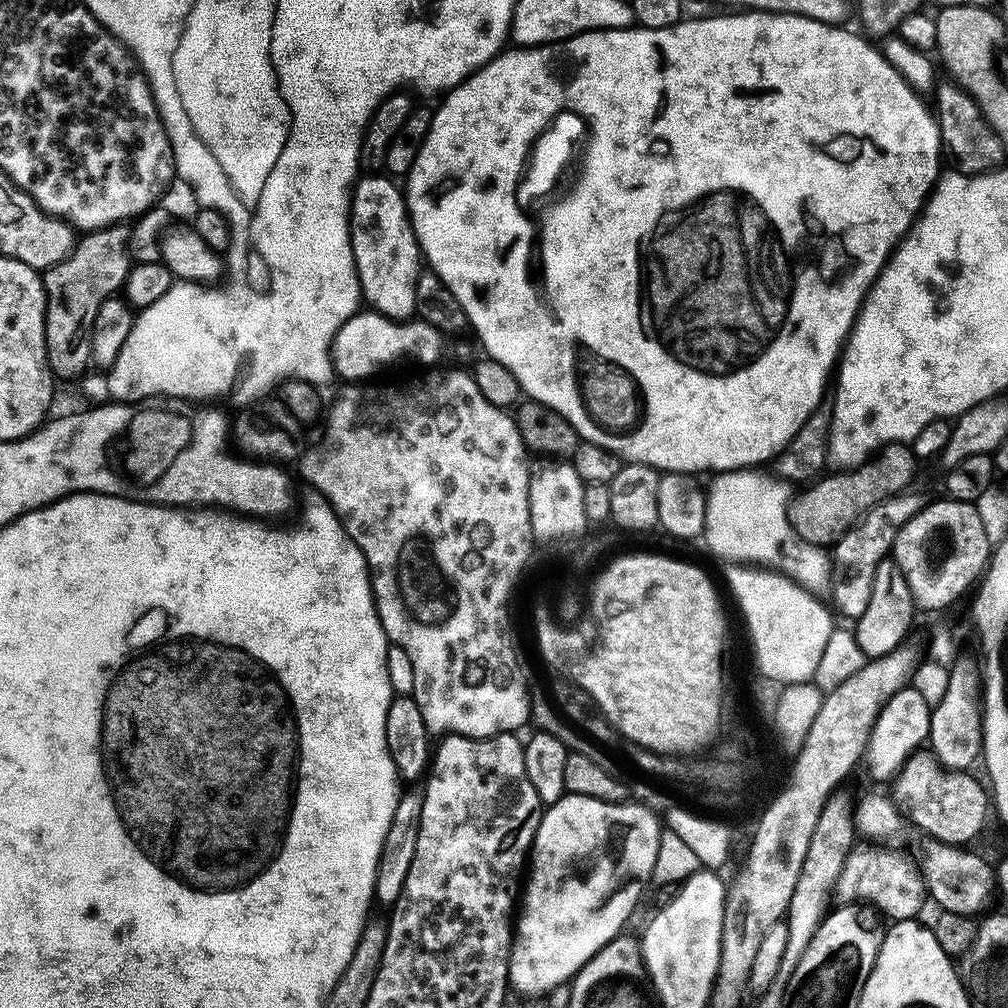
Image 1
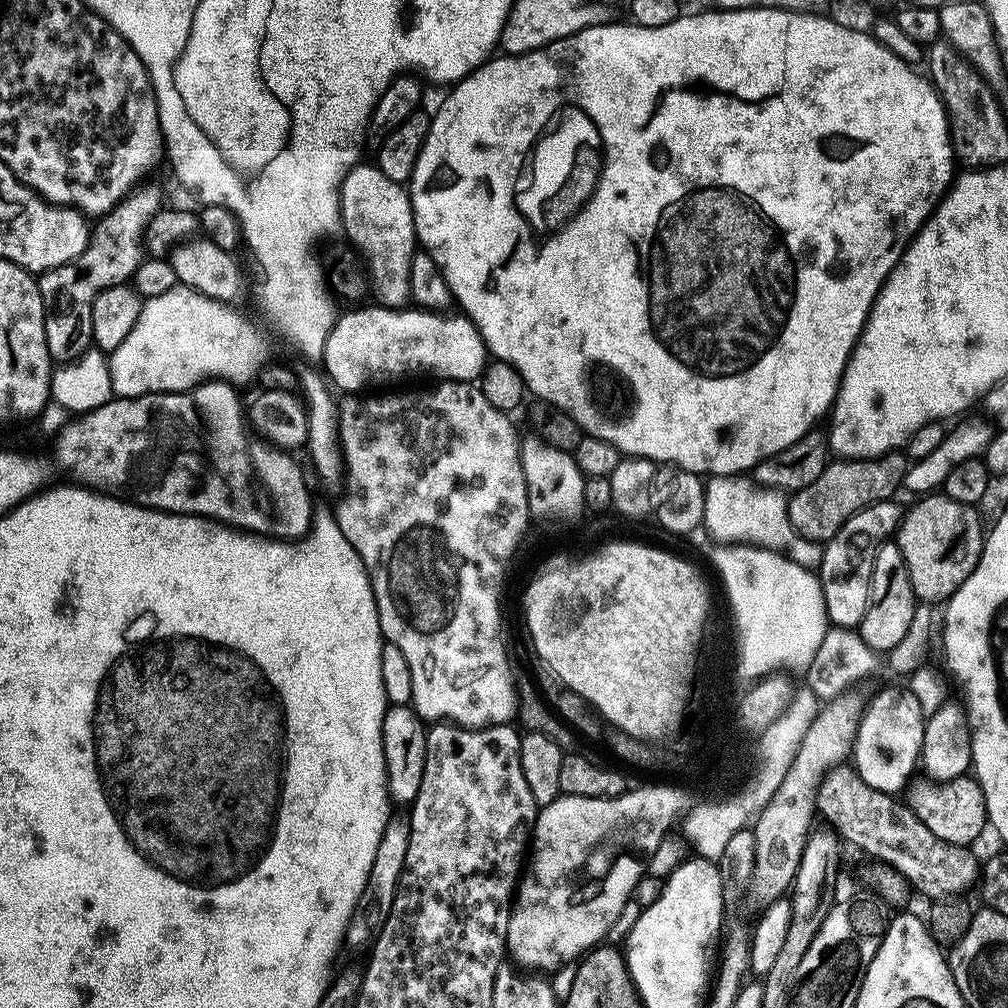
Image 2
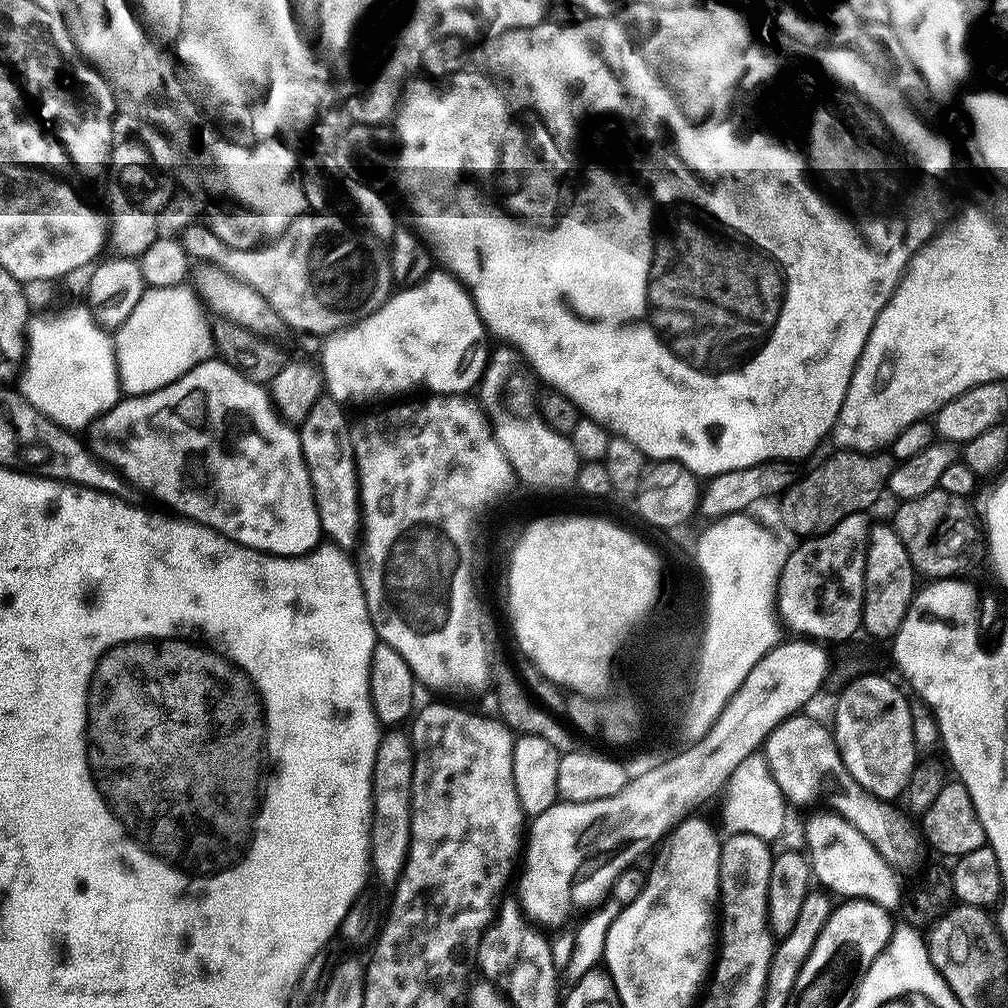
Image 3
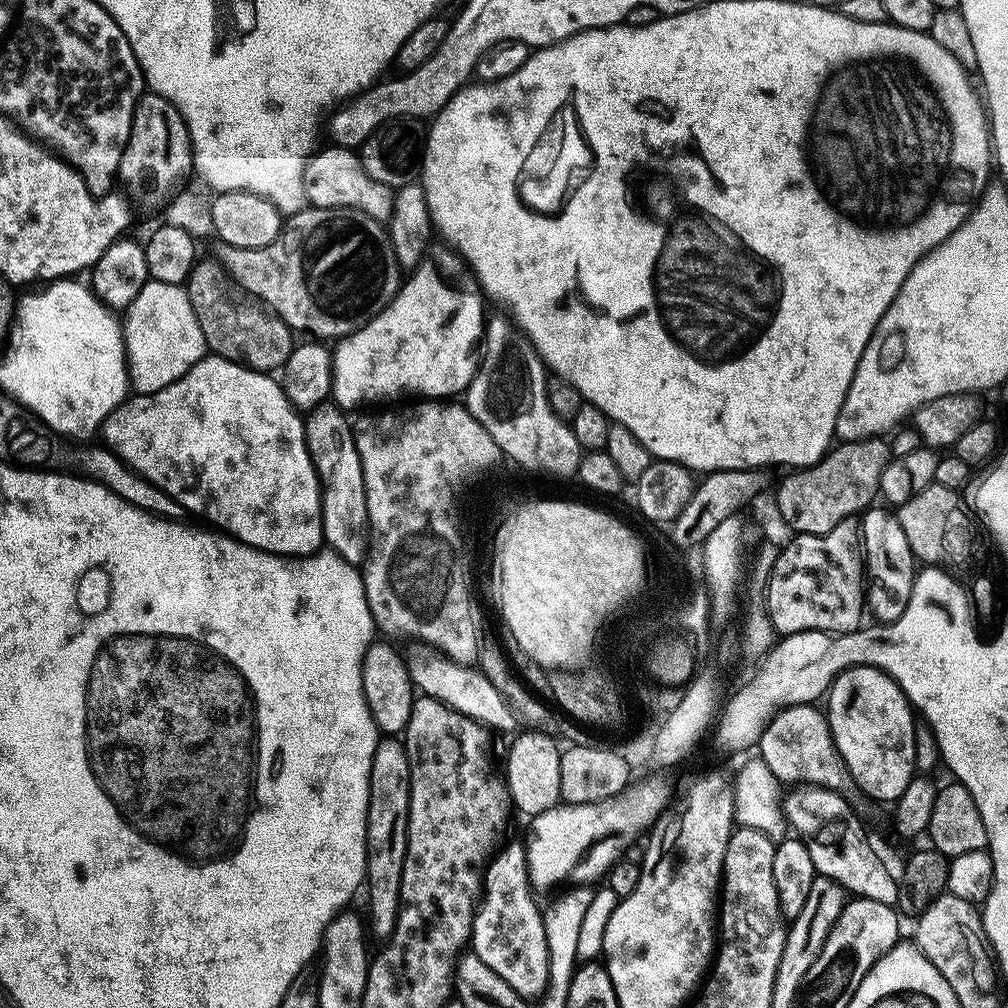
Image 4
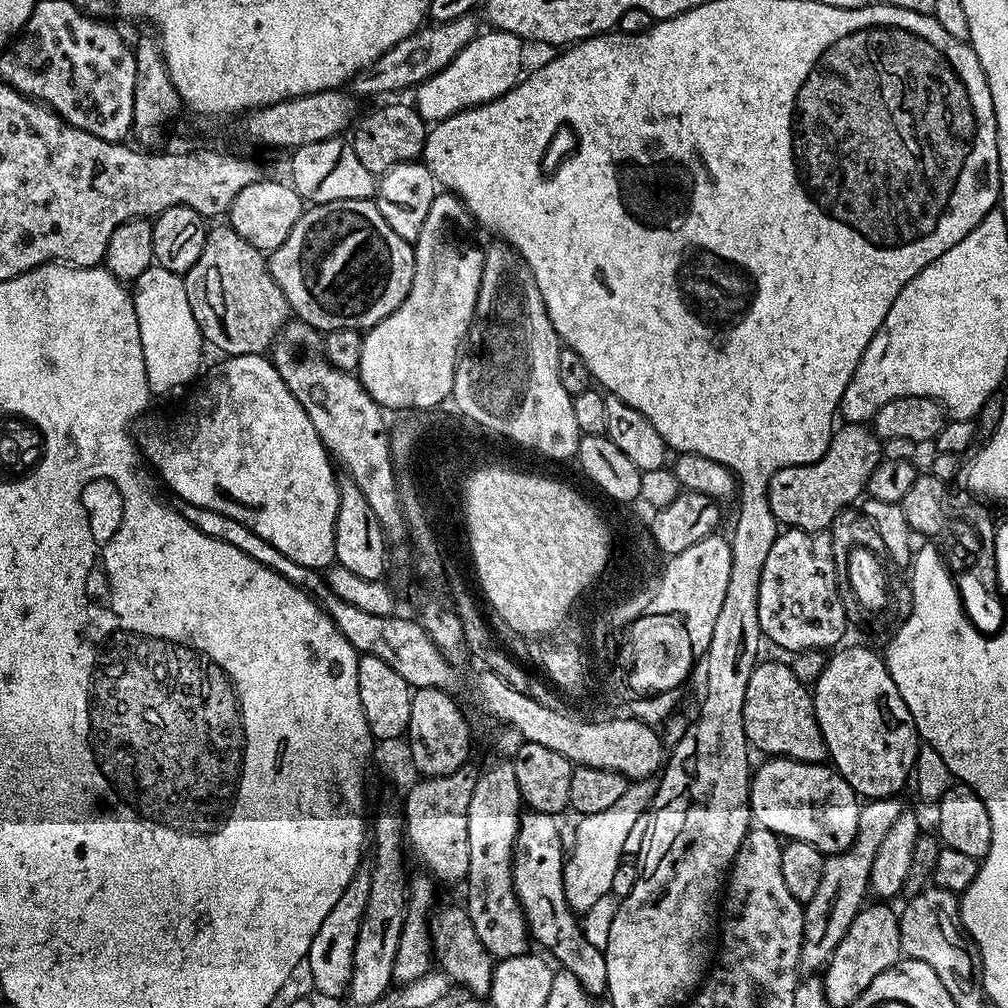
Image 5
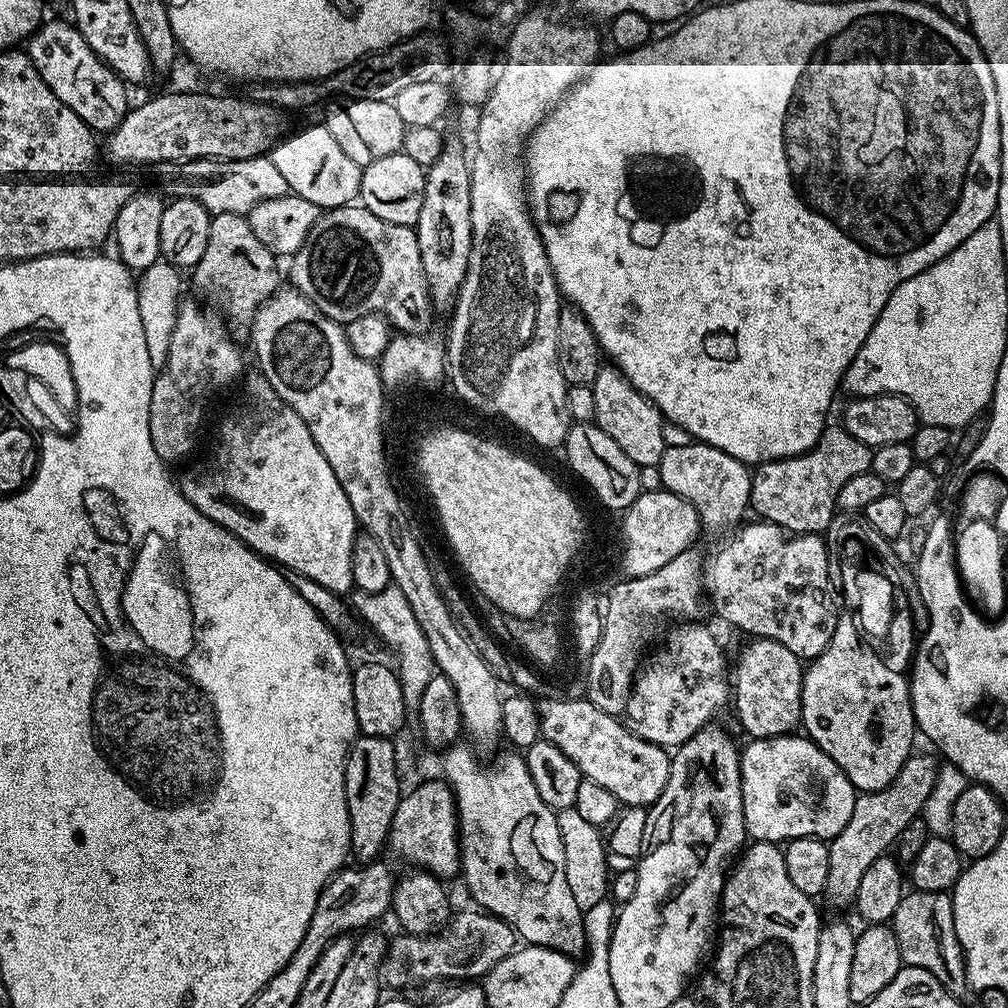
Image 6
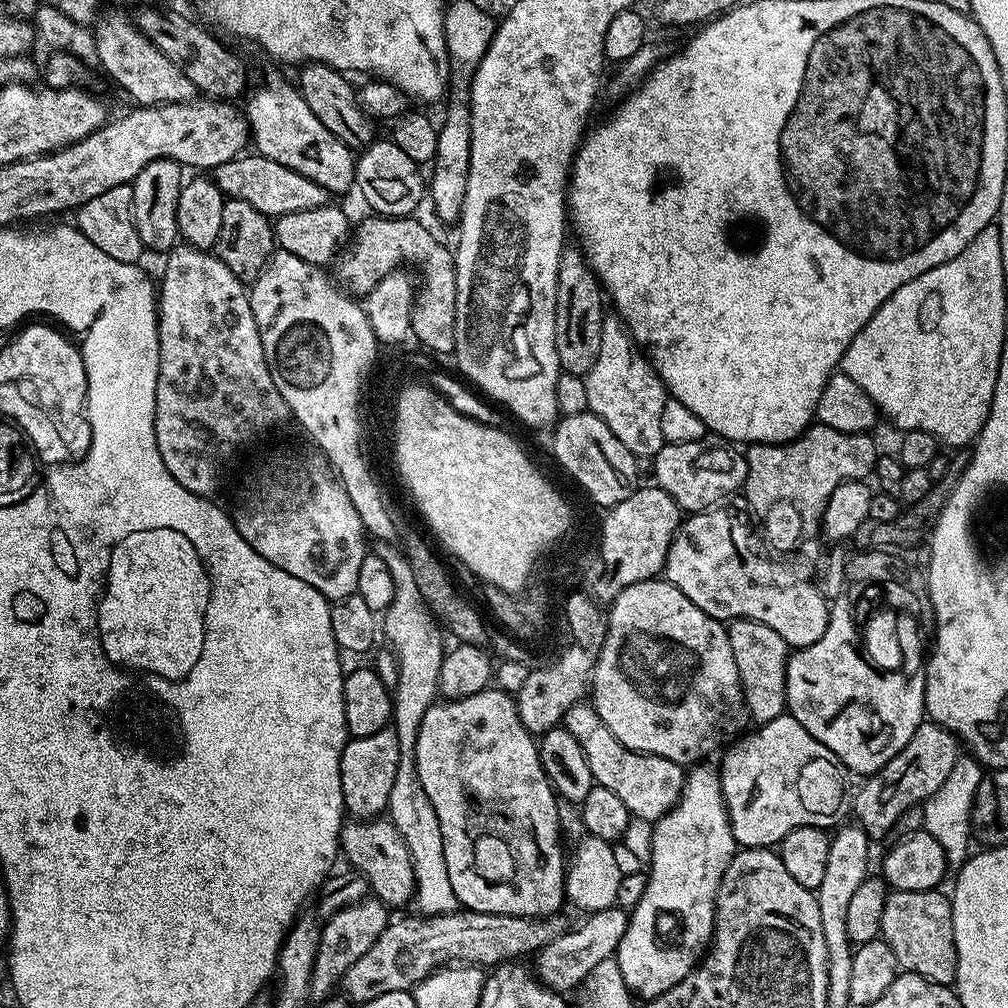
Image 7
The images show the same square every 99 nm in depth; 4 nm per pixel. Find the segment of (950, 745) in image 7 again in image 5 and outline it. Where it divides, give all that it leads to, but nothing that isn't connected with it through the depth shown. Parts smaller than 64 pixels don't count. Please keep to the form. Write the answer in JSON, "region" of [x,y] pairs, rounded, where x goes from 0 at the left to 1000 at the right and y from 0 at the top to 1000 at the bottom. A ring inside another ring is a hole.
{"region":[[[878,790],[876,794],[861,794],[851,808],[850,829],[842,841],[829,848],[822,848],[817,854],[817,866],[808,891],[798,898],[798,935],[794,943],[794,959],[799,965],[810,966],[820,957],[827,946],[831,935],[843,923],[843,915],[858,900],[857,888],[862,888],[861,872],[863,859],[867,859],[867,850],[871,848],[871,839],[883,827],[891,810],[897,806],[899,798],[889,790]]]}

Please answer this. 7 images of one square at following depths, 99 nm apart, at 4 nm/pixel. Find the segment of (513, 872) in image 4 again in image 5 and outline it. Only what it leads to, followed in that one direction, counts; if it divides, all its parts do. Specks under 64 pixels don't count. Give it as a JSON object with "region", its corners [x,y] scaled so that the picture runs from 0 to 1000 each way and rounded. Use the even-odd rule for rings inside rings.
{"region":[[[508,756],[494,757],[498,758],[490,758],[480,767],[475,767],[470,792],[466,792],[466,863],[462,874],[462,904],[466,915],[470,915],[470,924],[474,926],[478,938],[482,938],[493,953],[498,953],[523,945],[526,926],[508,874],[508,847],[512,843],[512,828],[518,809],[512,759]]]}

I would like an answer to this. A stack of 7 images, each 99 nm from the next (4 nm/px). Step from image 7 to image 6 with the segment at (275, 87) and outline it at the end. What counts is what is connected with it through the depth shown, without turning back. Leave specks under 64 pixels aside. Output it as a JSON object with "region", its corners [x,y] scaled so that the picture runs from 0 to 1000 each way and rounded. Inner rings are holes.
{"region":[[[313,121],[311,127],[302,127],[291,135],[283,134],[270,148],[268,158],[276,165],[280,177],[284,177],[289,189],[304,196],[304,200],[312,200],[318,208],[337,206],[354,197],[359,168],[347,161],[347,156],[331,141],[320,122]]]}

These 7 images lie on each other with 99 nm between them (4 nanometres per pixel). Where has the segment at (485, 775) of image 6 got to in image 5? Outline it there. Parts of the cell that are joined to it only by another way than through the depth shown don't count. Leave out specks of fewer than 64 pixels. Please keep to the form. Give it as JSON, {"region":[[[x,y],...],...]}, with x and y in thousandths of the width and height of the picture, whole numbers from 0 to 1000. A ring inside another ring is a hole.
{"region":[[[521,805],[516,811],[516,822],[512,828],[512,843],[508,847],[508,874],[513,891],[520,904],[527,932],[548,943],[547,951],[557,961],[563,962],[577,974],[588,988],[595,990],[603,983],[601,950],[598,943],[581,933],[572,906],[563,897],[559,883],[559,861],[562,838],[557,833],[557,818],[552,810],[541,806]]]}

